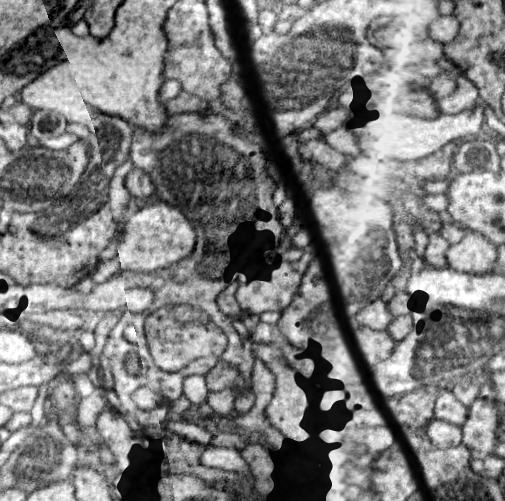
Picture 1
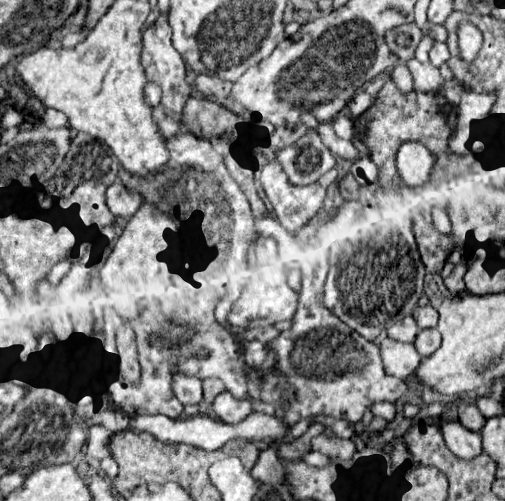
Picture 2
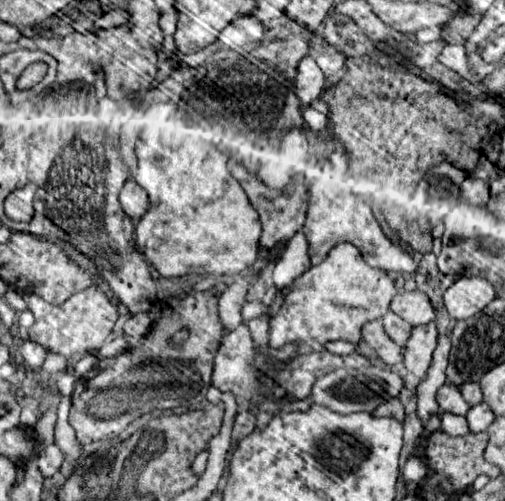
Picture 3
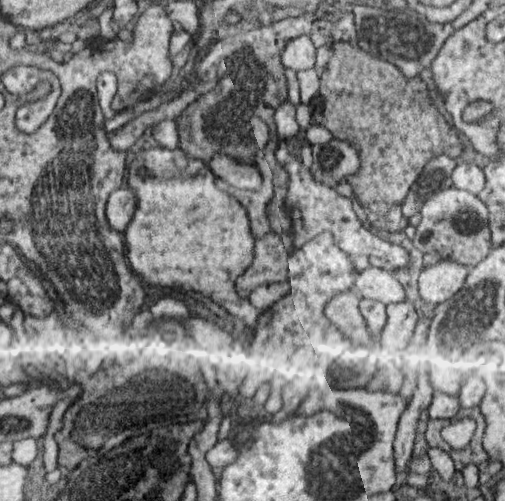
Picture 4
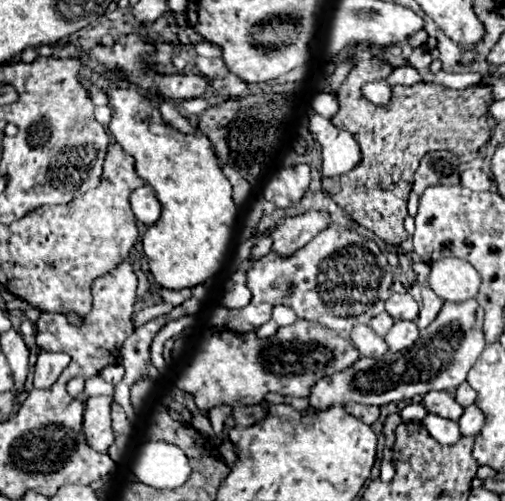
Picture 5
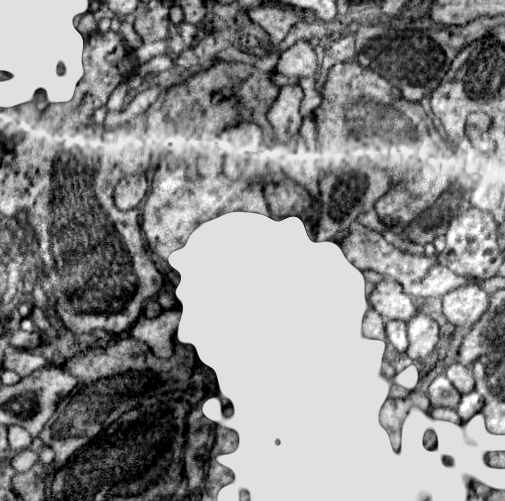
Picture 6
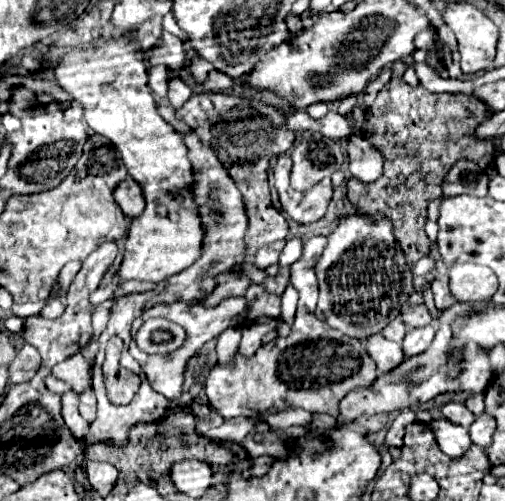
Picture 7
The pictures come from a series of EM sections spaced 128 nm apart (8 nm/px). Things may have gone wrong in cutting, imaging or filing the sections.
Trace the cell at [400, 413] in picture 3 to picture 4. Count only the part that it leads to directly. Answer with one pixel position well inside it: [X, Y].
[388, 376]

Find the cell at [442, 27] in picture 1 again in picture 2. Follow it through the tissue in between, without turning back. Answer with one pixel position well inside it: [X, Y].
[440, 54]

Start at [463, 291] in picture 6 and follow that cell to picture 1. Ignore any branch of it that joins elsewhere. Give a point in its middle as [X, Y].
[473, 254]

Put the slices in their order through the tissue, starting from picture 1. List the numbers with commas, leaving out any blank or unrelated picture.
1, 2, 7, 5, 3, 4, 6

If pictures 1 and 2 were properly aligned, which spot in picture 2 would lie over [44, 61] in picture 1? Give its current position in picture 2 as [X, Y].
[22, 44]

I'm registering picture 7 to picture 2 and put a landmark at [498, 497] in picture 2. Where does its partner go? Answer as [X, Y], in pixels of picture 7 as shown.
[490, 499]

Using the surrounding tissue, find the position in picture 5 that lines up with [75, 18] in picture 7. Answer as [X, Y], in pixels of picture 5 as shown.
[89, 24]

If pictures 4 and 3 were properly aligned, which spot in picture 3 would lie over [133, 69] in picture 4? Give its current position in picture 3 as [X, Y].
[127, 53]

